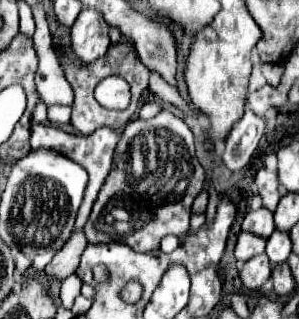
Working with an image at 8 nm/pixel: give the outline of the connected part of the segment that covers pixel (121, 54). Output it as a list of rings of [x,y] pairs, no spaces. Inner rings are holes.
[[[122,37],[118,43],[110,45],[108,53],[96,61],[90,61],[90,63],[84,63],[80,61],[78,57],[74,55],[68,55],[64,51],[58,51],[58,61],[66,73],[66,79],[70,81],[72,89],[74,89],[74,105],[72,105],[72,127],[82,133],[82,135],[90,135],[94,133],[98,127],[102,125],[110,125],[110,127],[116,127],[116,129],[124,129],[128,125],[128,121],[134,117],[134,113],[140,109],[142,105],[142,95],[144,91],[148,89],[148,71],[144,71],[144,65],[140,63],[138,55],[136,55],[136,49],[134,49],[134,43],[128,39],[128,37]],[[110,75],[120,75],[128,81],[128,85],[132,87],[132,103],[128,105],[128,109],[124,111],[114,111],[114,109],[106,109],[102,105],[98,105],[98,101],[94,99],[94,87],[110,77]]]

